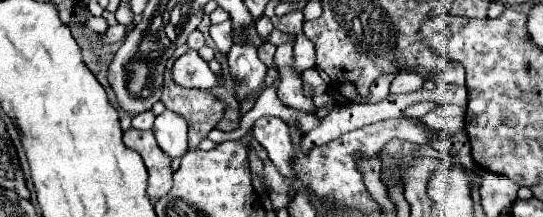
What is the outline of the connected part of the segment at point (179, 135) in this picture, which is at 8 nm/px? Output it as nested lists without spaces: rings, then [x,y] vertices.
[[[171,110],[159,114],[153,124],[153,134],[169,158],[181,158],[187,152],[187,122],[179,114]]]

